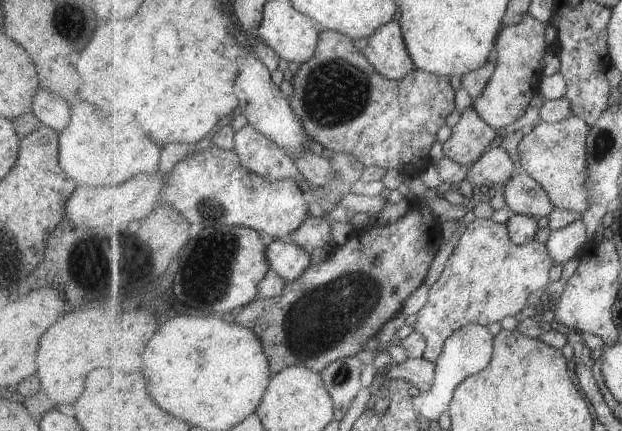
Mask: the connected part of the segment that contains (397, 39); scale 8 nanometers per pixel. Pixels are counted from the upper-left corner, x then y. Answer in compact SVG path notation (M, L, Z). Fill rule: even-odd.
M392 21L377 28L377 31L369 36L365 54L373 67L389 79L402 80L416 70L411 54L405 46L399 21Z

